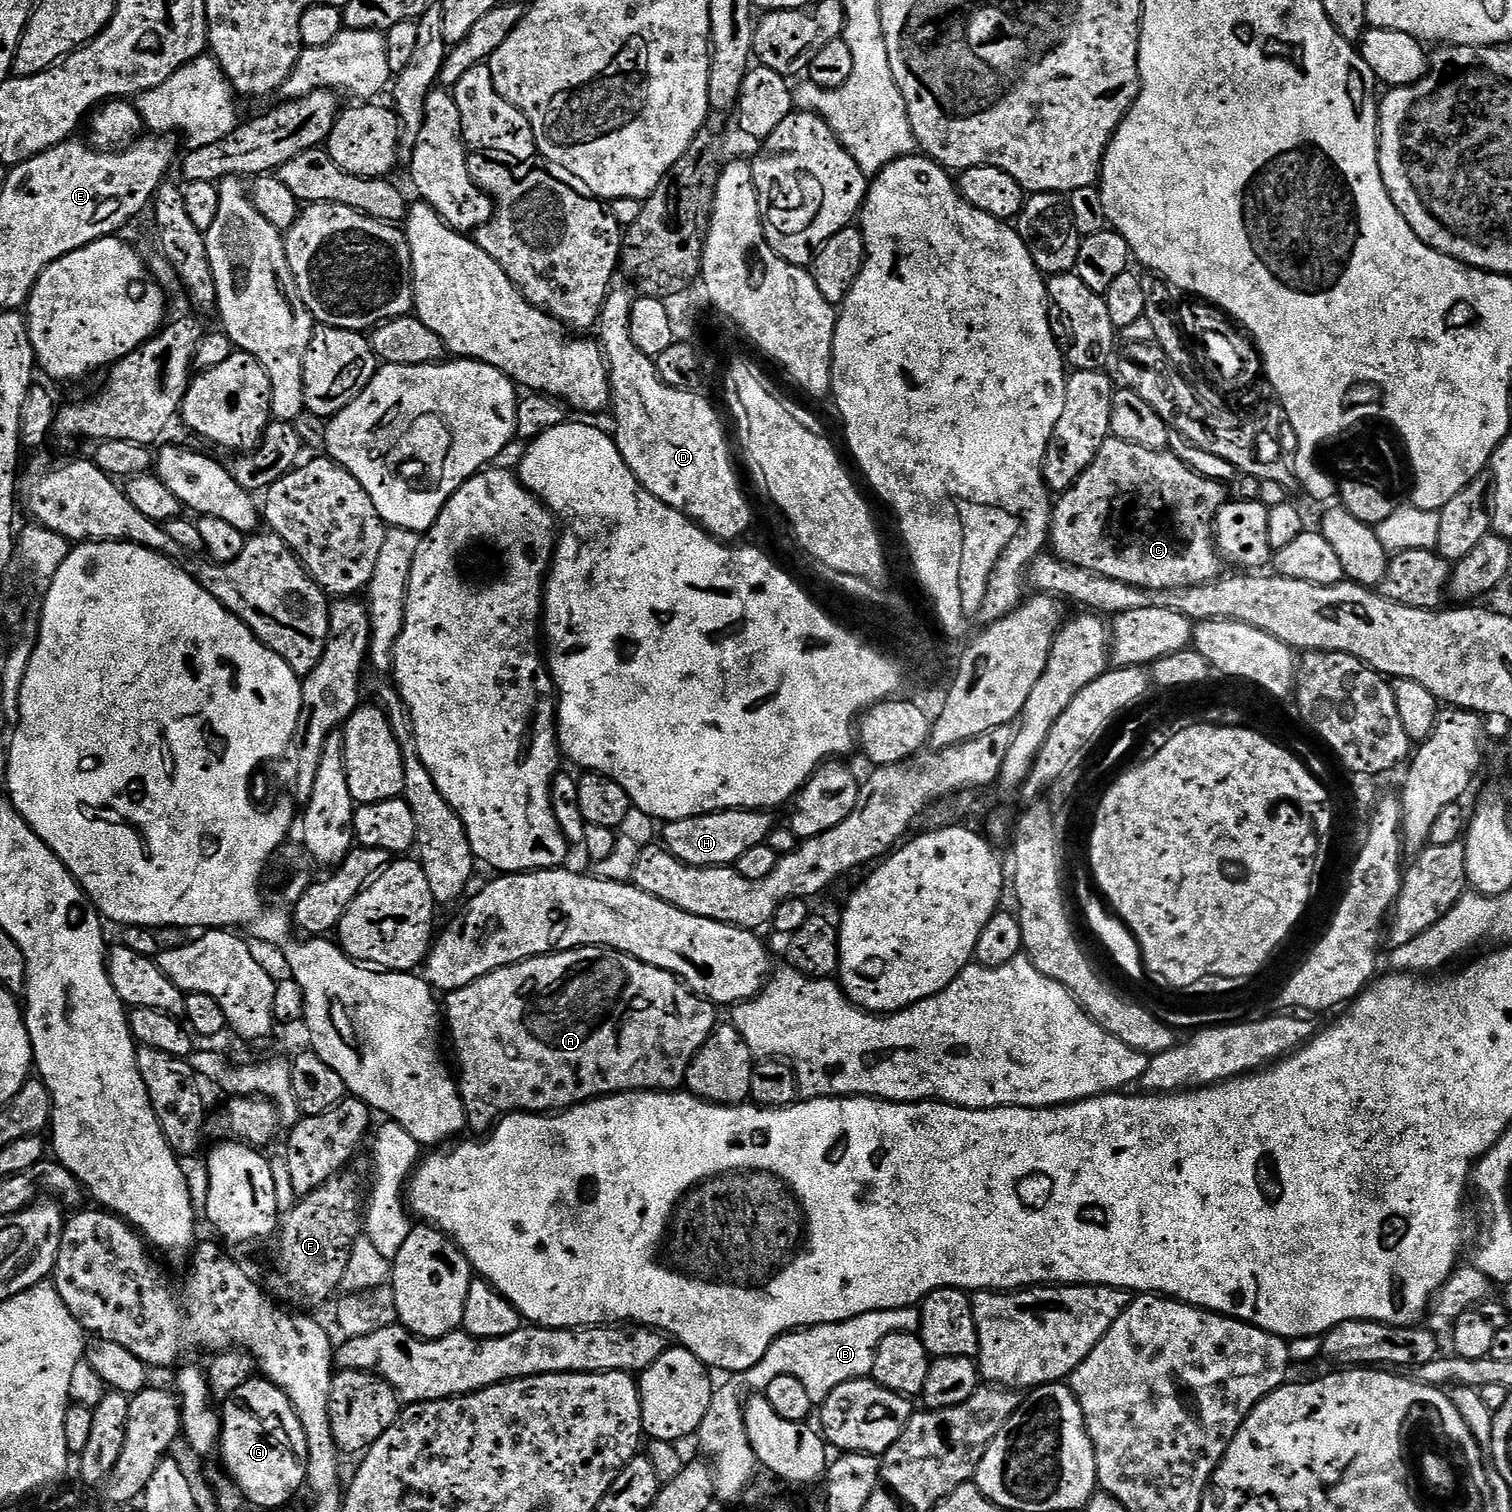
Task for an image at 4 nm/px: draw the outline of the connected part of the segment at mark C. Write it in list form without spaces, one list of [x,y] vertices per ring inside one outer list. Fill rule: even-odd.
[[[1111,435],[1106,442],[1102,442],[1102,450],[1098,450],[1098,458],[1094,458],[1094,462],[1090,462],[1090,466],[1082,474],[1082,478],[1078,478],[1075,486],[1069,488],[1057,499],[1060,501],[1055,501],[1052,504],[1052,521],[1048,527],[1050,548],[1059,559],[1066,561],[1067,564],[1077,564],[1080,568],[1090,570],[1097,576],[1126,582],[1130,586],[1144,588],[1148,592],[1161,592],[1167,588],[1189,588],[1195,584],[1207,584],[1221,575],[1222,557],[1216,547],[1214,525],[1220,507],[1228,503],[1229,499],[1230,493],[1218,481],[1211,480],[1210,477],[1203,476],[1200,472],[1195,472],[1182,457],[1175,456],[1172,450],[1147,448],[1141,444],[1126,442],[1122,438]]]

